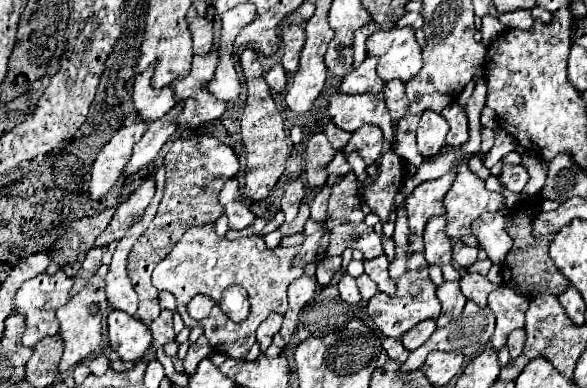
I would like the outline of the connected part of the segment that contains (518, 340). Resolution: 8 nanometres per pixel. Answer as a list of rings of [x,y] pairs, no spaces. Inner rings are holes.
[[[515,329],[515,331],[509,335],[509,339],[507,339],[507,349],[509,349],[509,353],[511,353],[511,359],[515,359],[515,357],[523,351],[523,347],[525,347],[525,337],[527,337],[525,329]]]

